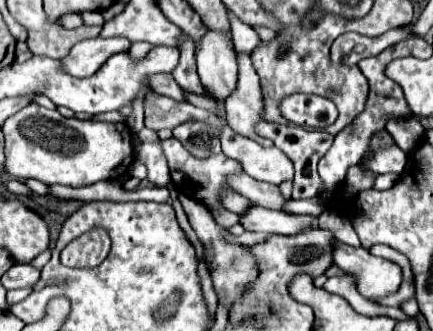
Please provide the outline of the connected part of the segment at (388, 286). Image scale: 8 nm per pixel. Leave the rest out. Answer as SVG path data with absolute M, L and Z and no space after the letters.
M337 241L337 249L333 249L333 263L345 273L359 277L357 289L367 299L389 295L401 285L401 269L395 263L373 257L361 247Z

